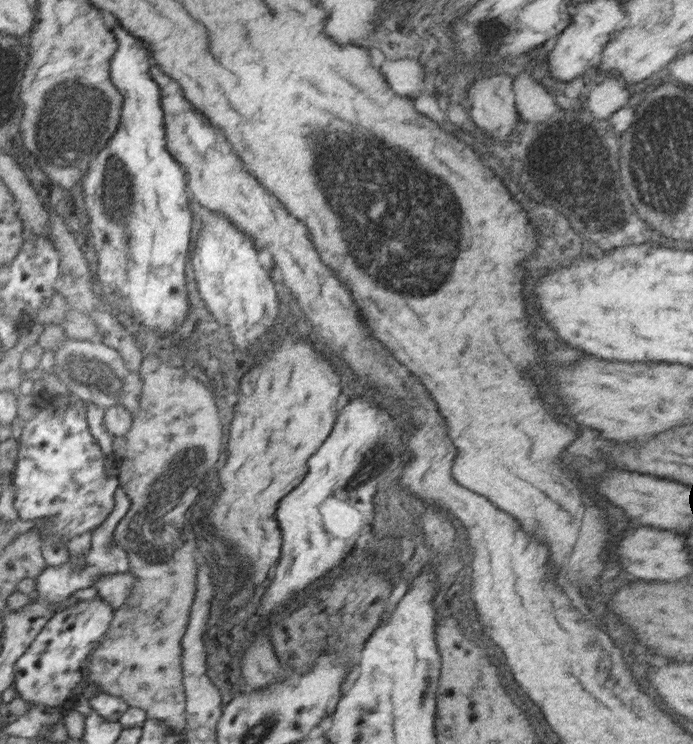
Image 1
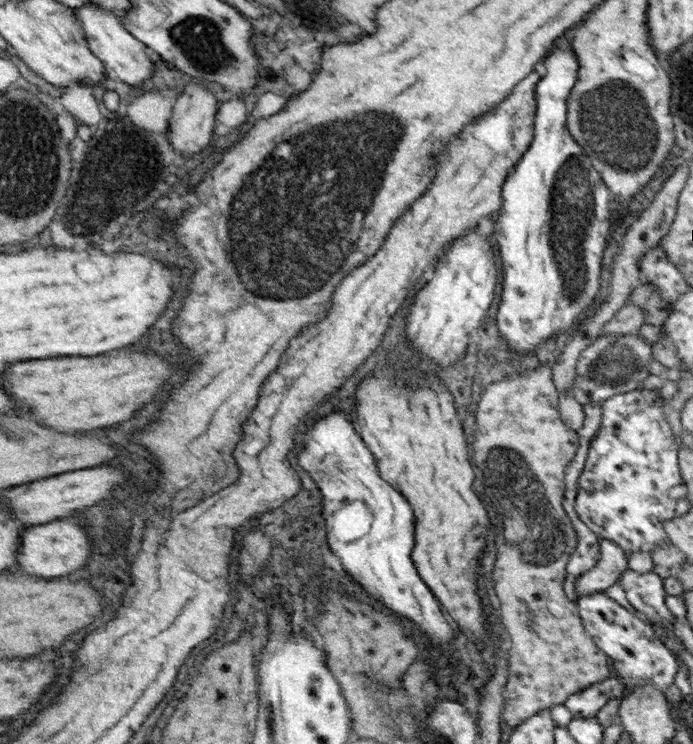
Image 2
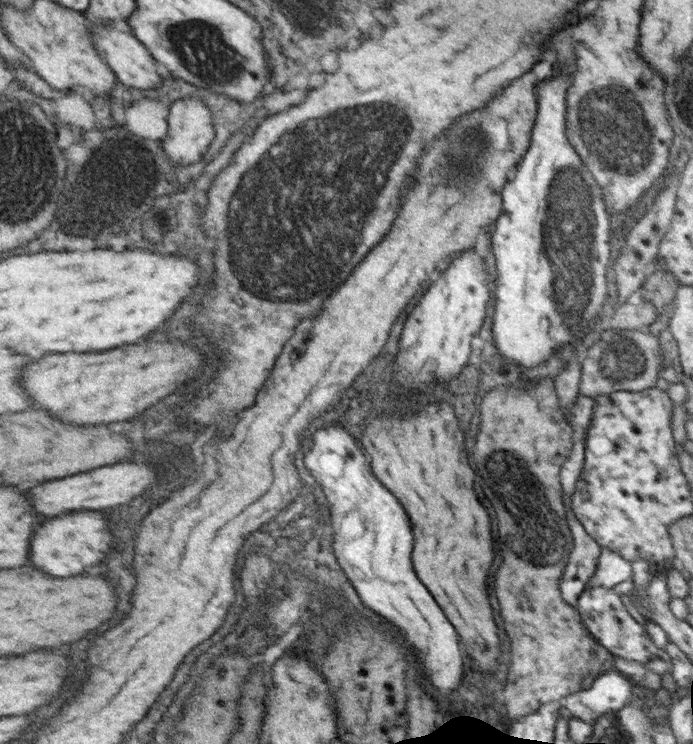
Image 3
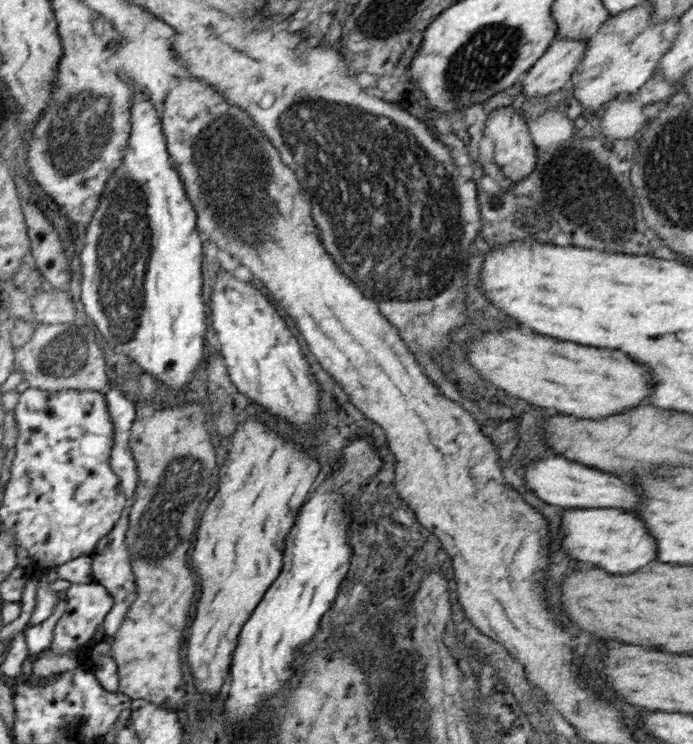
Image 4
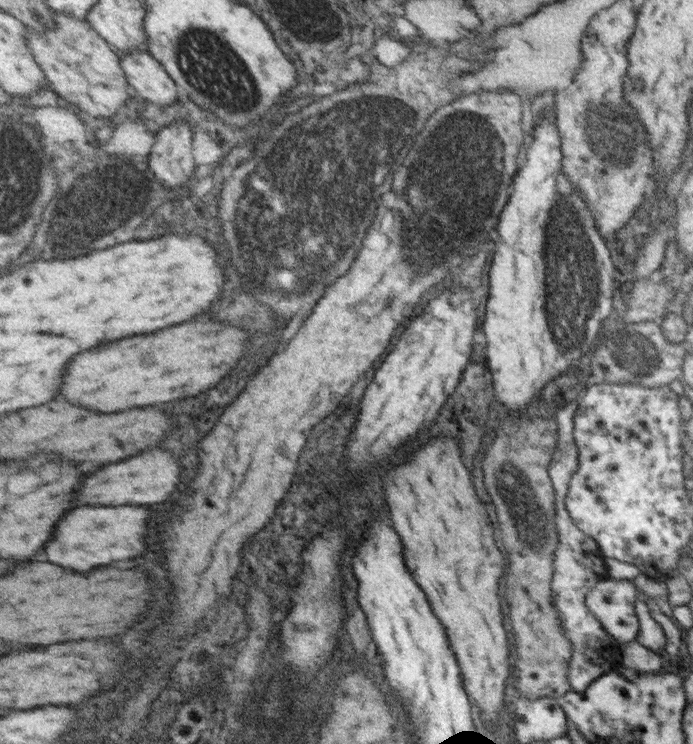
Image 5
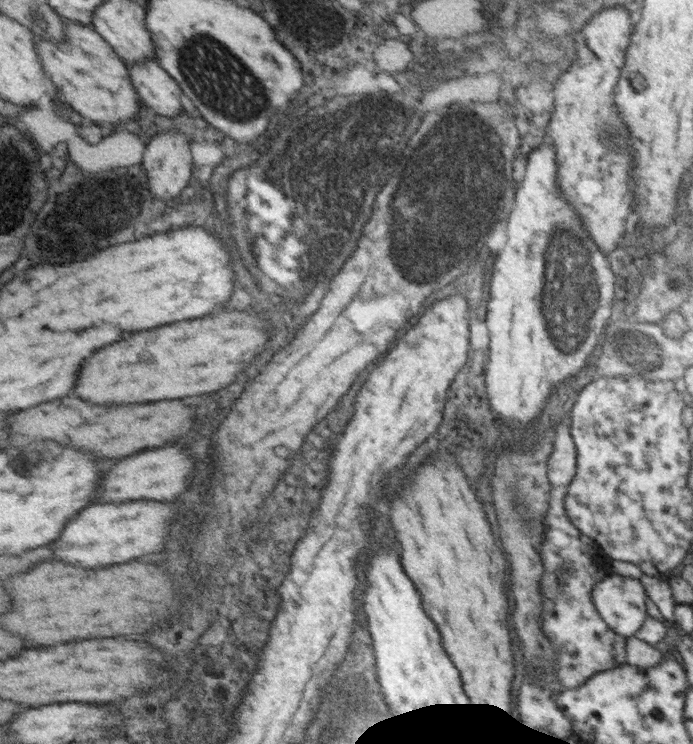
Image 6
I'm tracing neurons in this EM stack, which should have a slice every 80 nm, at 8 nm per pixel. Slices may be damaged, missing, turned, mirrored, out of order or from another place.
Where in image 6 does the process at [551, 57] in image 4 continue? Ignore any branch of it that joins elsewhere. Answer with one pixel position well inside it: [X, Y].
[159, 90]

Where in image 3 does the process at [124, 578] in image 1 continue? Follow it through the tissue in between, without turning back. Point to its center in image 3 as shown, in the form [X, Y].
[611, 570]

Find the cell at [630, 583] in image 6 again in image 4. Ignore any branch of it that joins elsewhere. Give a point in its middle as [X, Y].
[87, 604]

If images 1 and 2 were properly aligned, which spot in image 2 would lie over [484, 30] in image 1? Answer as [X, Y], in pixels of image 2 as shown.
[208, 30]

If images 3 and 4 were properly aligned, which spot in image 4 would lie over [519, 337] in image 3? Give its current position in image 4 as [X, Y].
[173, 337]

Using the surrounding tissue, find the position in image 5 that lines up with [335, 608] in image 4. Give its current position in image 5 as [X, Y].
[357, 608]

